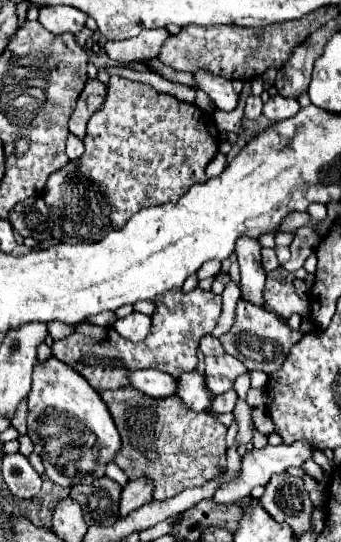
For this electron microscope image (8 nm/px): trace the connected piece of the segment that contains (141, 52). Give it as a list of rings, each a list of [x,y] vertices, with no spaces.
[[[154,28],[154,30],[142,30],[142,34],[120,40],[120,42],[106,42],[106,54],[118,62],[118,64],[128,64],[128,62],[138,62],[138,60],[150,60],[158,56],[160,46],[166,42],[170,32],[166,28]]]

